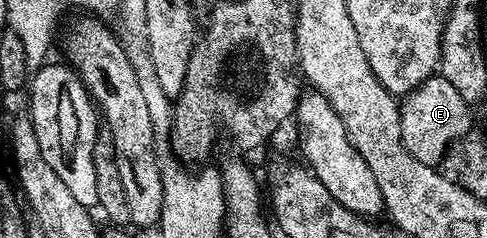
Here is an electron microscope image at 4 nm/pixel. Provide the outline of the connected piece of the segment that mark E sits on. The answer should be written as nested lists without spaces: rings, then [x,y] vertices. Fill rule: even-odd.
[[[440,74],[429,76],[419,88],[406,93],[400,104],[400,130],[406,149],[420,162],[431,166],[442,163],[442,156],[457,136],[470,127],[470,112],[460,93]]]

